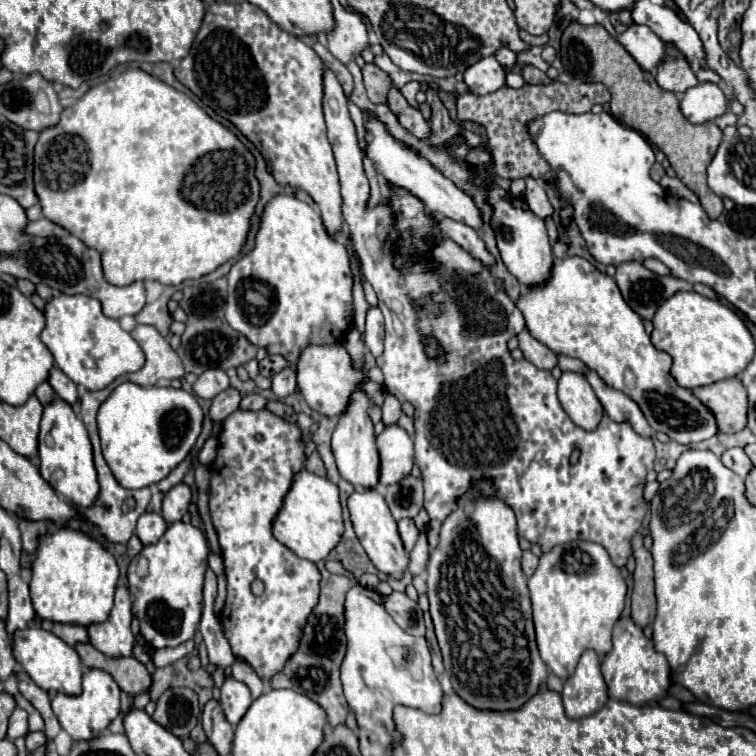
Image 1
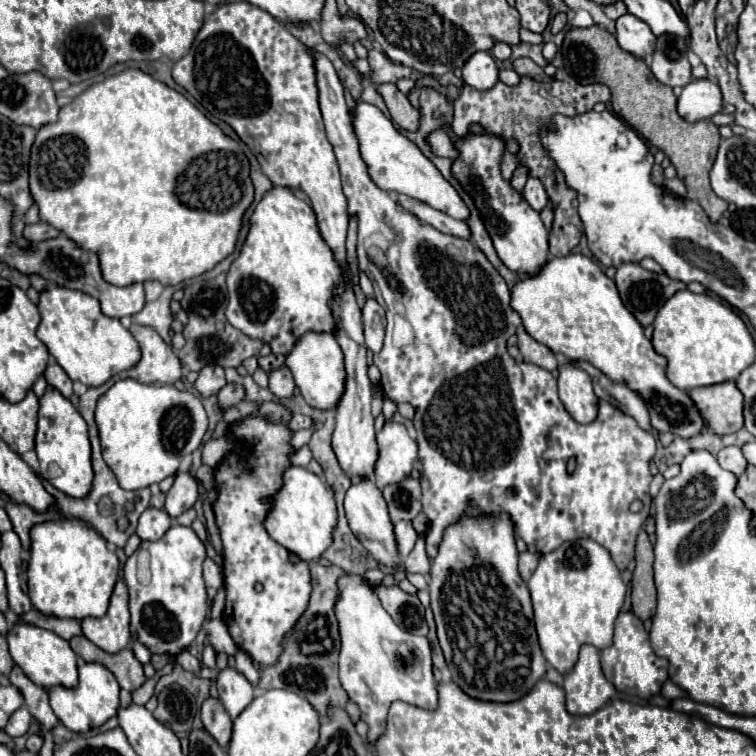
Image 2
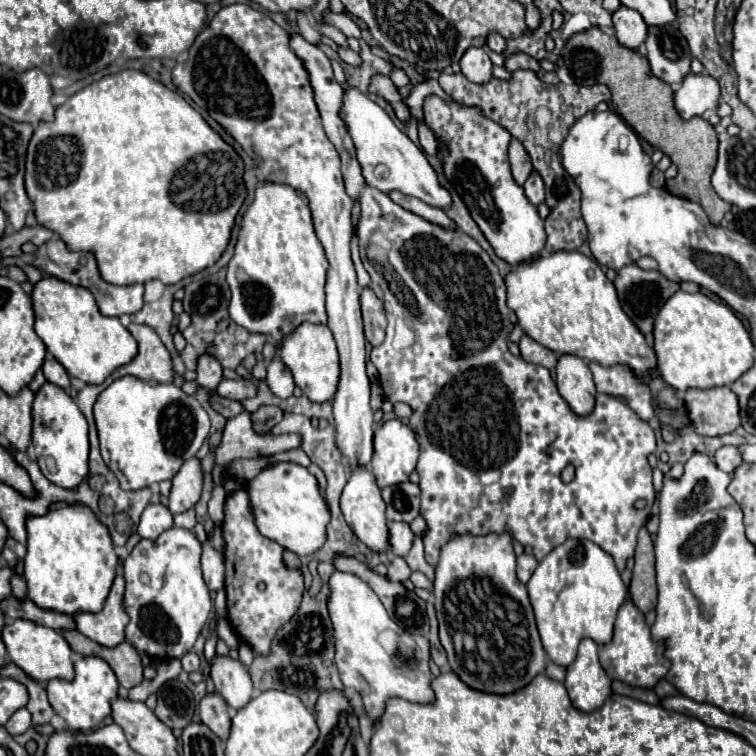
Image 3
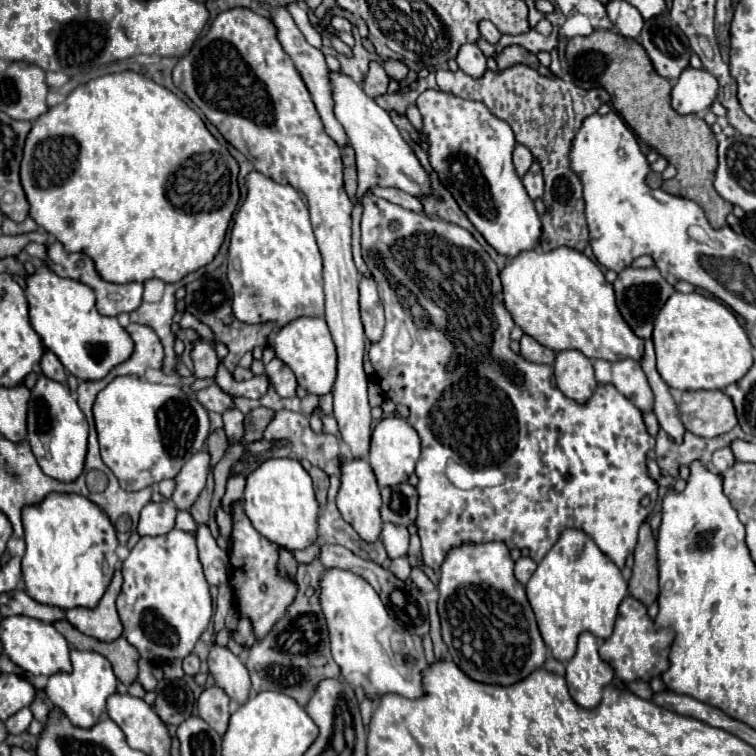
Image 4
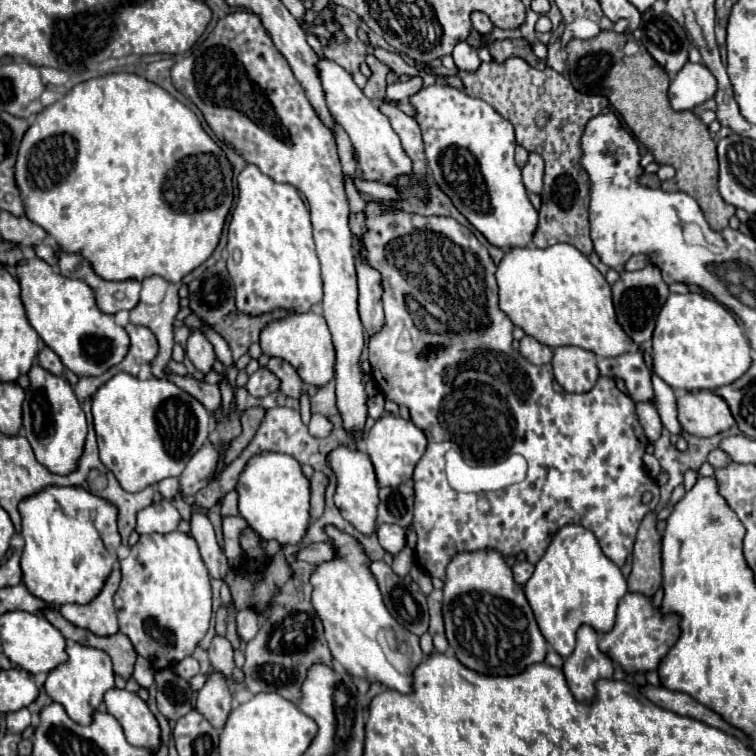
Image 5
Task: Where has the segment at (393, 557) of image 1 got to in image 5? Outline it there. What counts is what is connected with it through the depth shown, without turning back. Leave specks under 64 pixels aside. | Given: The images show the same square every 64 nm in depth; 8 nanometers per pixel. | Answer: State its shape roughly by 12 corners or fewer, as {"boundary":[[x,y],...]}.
{"boundary":[[330,452],[334,502],[364,536],[376,532],[378,484],[368,454]]}

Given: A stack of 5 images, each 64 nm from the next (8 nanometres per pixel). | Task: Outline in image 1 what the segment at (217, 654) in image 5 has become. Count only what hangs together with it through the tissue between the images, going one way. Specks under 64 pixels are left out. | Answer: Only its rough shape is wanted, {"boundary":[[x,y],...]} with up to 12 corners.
{"boundary":[[226,678],[220,706],[232,726],[252,704],[250,690]]}

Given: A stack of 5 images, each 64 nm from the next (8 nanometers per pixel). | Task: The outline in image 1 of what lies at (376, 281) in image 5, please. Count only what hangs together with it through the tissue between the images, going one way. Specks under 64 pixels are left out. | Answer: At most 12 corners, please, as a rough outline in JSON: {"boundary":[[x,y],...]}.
{"boundary":[[370,308],[364,332],[366,348],[378,358],[384,352],[384,320]]}

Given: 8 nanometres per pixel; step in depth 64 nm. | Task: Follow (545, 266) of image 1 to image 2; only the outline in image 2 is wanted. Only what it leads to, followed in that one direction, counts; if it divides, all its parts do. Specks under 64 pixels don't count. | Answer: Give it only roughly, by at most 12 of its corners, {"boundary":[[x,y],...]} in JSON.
{"boundary":[[470,134],[452,174],[514,274],[548,262],[540,214],[500,176],[504,142]]}

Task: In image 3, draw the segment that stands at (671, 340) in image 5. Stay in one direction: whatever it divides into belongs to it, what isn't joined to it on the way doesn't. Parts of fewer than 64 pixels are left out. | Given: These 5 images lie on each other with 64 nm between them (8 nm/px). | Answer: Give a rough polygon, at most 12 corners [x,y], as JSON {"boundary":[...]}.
{"boundary":[[678,290],[654,320],[662,378],[730,386],[754,344],[730,306]]}

